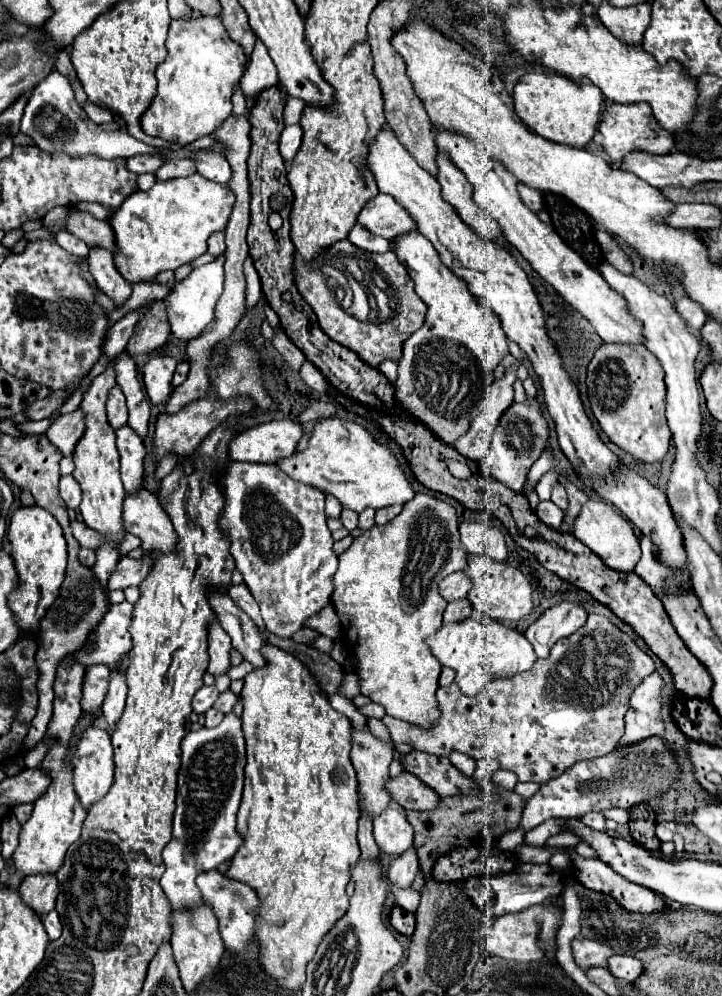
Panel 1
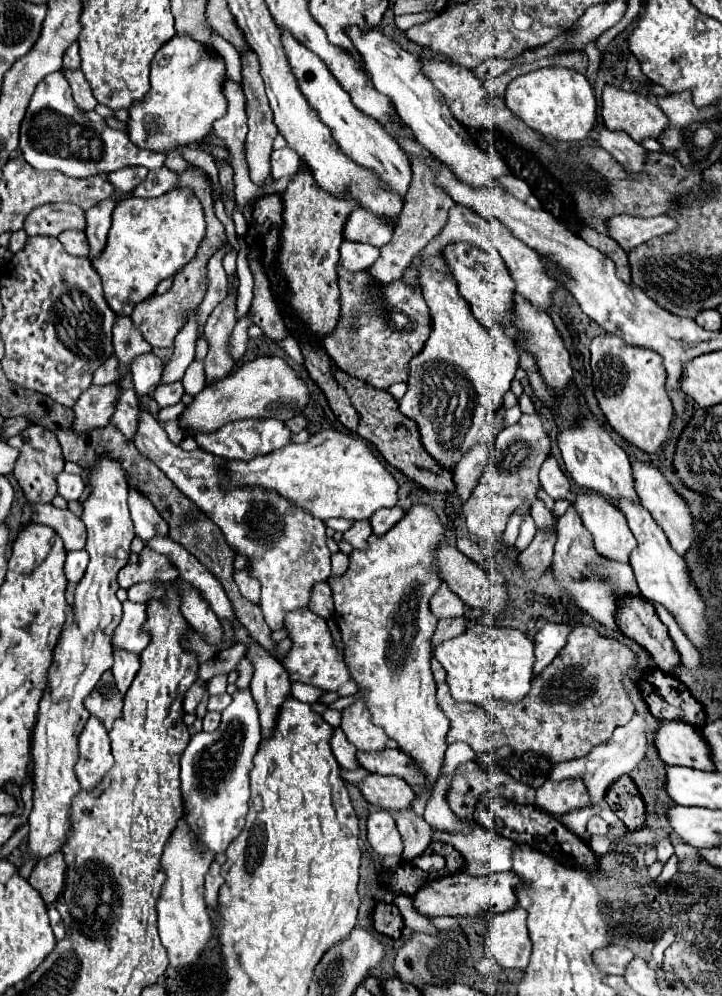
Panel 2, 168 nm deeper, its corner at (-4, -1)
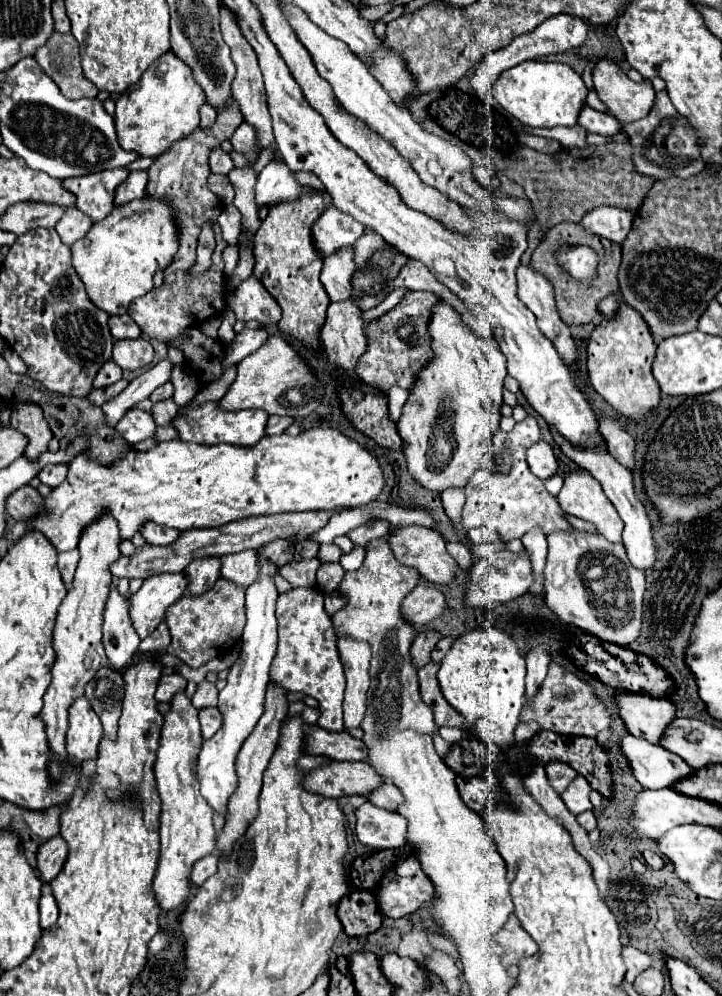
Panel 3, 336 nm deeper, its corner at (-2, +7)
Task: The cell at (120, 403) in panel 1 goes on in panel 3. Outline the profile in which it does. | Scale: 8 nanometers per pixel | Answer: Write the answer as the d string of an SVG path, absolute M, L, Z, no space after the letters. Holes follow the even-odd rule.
M133 407L123 415L123 419L117 423L115 429L121 433L121 437L125 437L125 441L139 443L143 439L149 439L155 433L157 425L149 413Z

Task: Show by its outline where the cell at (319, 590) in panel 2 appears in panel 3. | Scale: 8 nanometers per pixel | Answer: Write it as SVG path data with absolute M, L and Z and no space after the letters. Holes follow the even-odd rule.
M309 559L309 561L291 561L289 565L281 567L279 571L293 587L315 587L317 567L319 567L319 561Z

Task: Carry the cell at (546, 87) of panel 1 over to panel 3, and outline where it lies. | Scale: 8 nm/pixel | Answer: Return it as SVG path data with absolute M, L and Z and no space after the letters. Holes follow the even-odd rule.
M525 61L523 65L503 71L493 83L495 101L515 119L529 127L571 127L577 123L579 111L585 105L587 87L583 79L565 63Z

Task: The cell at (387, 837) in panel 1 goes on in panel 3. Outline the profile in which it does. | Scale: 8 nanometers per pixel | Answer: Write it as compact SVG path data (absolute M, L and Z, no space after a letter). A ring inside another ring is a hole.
M367 801L355 811L355 815L355 835L363 845L373 849L399 849L405 845L407 821L397 811L387 811Z

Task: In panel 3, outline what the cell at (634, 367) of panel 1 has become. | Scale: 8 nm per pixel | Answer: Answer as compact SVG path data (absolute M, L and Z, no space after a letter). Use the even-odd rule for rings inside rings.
M621 303L621 309L617 311L617 317L613 319L603 319L591 333L589 345L587 345L587 369L589 369L589 379L593 389L623 417L629 417L633 421L641 421L647 413L655 411L659 401L661 401L661 391L659 385L651 373L651 363L655 359L655 341L649 331L649 325L645 319L627 303Z

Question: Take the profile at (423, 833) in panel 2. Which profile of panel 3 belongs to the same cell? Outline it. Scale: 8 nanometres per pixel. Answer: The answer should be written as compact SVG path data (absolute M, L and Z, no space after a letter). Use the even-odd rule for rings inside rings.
M383 779L381 783L383 783L381 787L373 789L371 793L367 793L367 801L373 803L373 805L377 805L377 807L395 811L397 805L403 801L403 795L401 795L401 791L399 791L393 783L389 783L389 781L385 781L385 779Z

